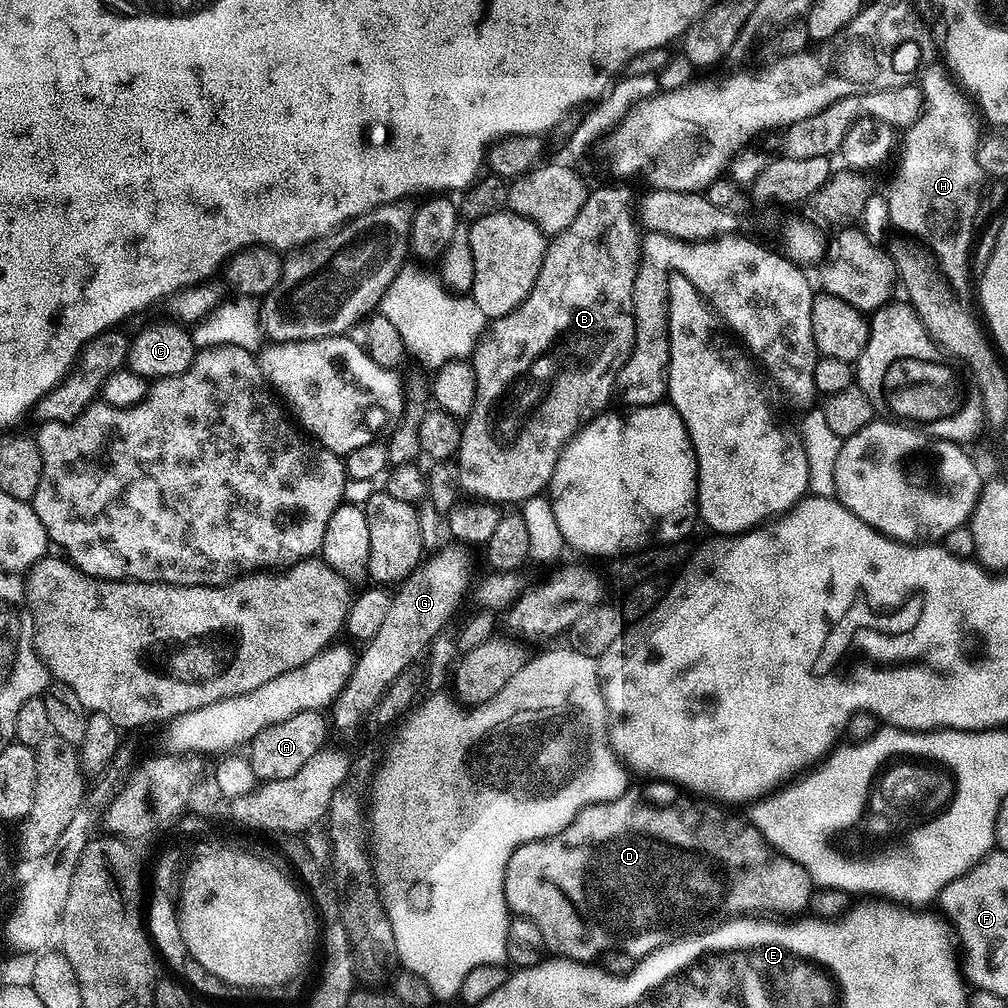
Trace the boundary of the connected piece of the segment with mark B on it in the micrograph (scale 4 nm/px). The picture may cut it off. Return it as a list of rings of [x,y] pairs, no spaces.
[[[593,187],[591,191],[589,191],[588,197],[586,198],[586,202],[582,206],[582,210],[578,210],[578,218],[574,218],[574,222],[570,222],[570,226],[566,230],[562,230],[556,236],[553,236],[551,237],[551,239],[548,240],[548,249],[546,250],[546,254],[544,255],[544,261],[542,262],[542,270],[538,270],[538,278],[534,282],[534,286],[530,290],[530,294],[526,294],[526,298],[523,300],[523,302],[518,305],[514,310],[510,310],[510,314],[506,314],[505,316],[499,316],[497,320],[491,321],[491,323],[489,323],[487,327],[485,327],[484,335],[476,341],[476,347],[472,349],[472,354],[470,357],[470,363],[472,365],[472,369],[474,370],[474,374],[476,375],[476,397],[474,398],[474,406],[470,410],[470,414],[466,417],[463,417],[462,427],[460,429],[460,449],[456,451],[454,457],[456,463],[460,466],[461,489],[463,489],[463,491],[467,493],[469,497],[486,500],[497,506],[505,506],[504,504],[512,504],[508,506],[520,506],[523,505],[525,502],[531,501],[533,498],[539,497],[541,495],[539,494],[539,492],[543,493],[545,489],[547,489],[548,484],[552,481],[552,475],[554,474],[554,466],[558,462],[560,452],[564,449],[564,447],[566,447],[568,441],[571,440],[572,437],[580,431],[582,425],[585,422],[593,420],[595,416],[601,415],[601,413],[603,413],[605,409],[607,409],[604,407],[607,406],[608,399],[613,399],[618,374],[622,370],[622,366],[626,366],[626,362],[629,358],[632,357],[632,347],[636,345],[636,315],[634,314],[634,310],[632,309],[632,291],[634,290],[634,282],[636,281],[636,270],[640,263],[640,242],[642,236],[641,233],[638,231],[637,221],[634,219],[633,204],[634,196],[632,200],[631,194],[628,193],[627,190],[624,188]]]

